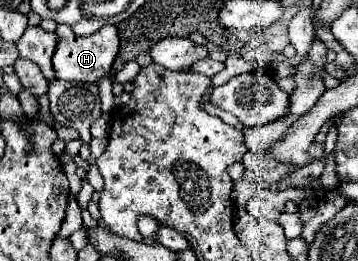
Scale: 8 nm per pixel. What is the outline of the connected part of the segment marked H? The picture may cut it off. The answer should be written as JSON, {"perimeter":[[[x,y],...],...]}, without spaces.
{"perimeter":[[[59,24],[55,30],[59,44],[57,52],[53,56],[53,68],[59,80],[71,80],[71,82],[97,82],[103,76],[109,76],[113,60],[119,52],[119,36],[117,28],[111,24],[105,24],[99,32],[91,36],[77,36],[71,26]]]}

